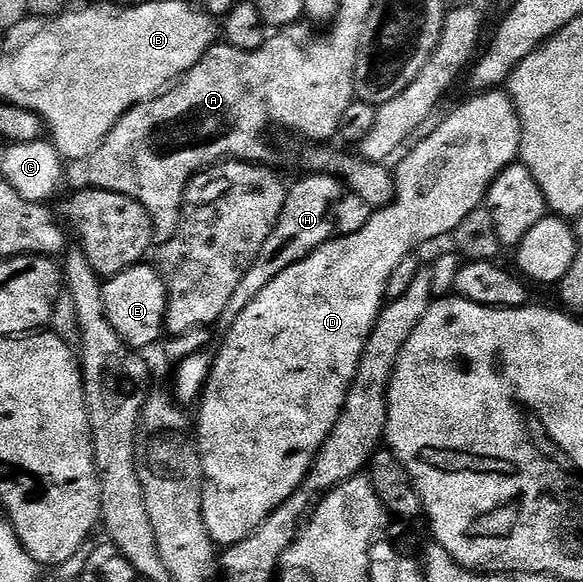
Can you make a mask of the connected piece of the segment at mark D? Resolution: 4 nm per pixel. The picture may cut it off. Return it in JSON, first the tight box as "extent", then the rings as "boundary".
{"extent":[194,88,549,548],"boundary":[[[500,88],[480,92],[472,97],[476,98],[462,103],[453,114],[446,115],[437,124],[436,130],[429,129],[427,131],[429,134],[425,133],[419,139],[421,142],[416,147],[413,145],[407,151],[409,154],[397,166],[394,166],[396,176],[396,200],[394,202],[391,202],[386,208],[375,211],[366,224],[366,228],[362,228],[362,232],[333,237],[331,240],[323,242],[313,254],[308,255],[298,264],[286,268],[286,272],[282,272],[274,280],[270,280],[270,284],[266,284],[266,288],[262,288],[262,292],[258,292],[258,296],[254,296],[250,308],[246,308],[246,312],[242,312],[242,316],[238,316],[238,320],[232,326],[227,327],[225,334],[228,335],[225,336],[220,351],[215,351],[212,375],[208,377],[208,384],[198,402],[200,423],[197,421],[194,426],[196,445],[200,447],[200,467],[204,469],[204,519],[212,541],[216,543],[217,547],[227,548],[249,538],[264,523],[266,516],[270,516],[270,512],[278,509],[296,491],[298,484],[302,484],[302,480],[308,474],[308,469],[312,466],[312,461],[322,448],[322,444],[330,436],[330,432],[346,404],[348,389],[352,387],[352,381],[358,372],[358,364],[366,340],[370,336],[381,310],[386,305],[384,293],[386,292],[386,284],[390,280],[390,272],[394,272],[394,268],[398,268],[398,264],[402,264],[402,260],[413,257],[419,246],[424,246],[427,242],[434,241],[435,238],[447,239],[451,236],[458,228],[458,224],[462,224],[462,220],[466,220],[466,216],[470,216],[470,212],[481,209],[485,205],[484,197],[487,194],[486,208],[494,220],[494,228],[498,231],[500,245],[504,248],[519,246],[521,240],[526,236],[526,232],[530,232],[530,228],[534,228],[534,224],[538,224],[538,220],[542,220],[549,213],[546,200],[542,196],[542,188],[538,188],[538,180],[534,180],[532,173],[523,164],[508,166],[512,161],[515,163],[520,157],[520,117],[516,114],[512,99]]]}

